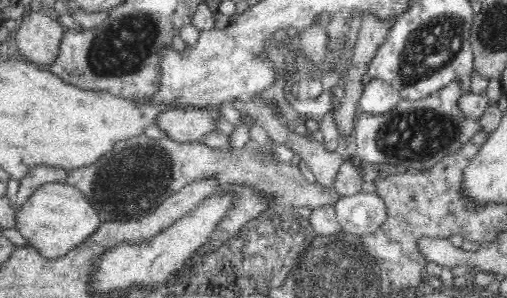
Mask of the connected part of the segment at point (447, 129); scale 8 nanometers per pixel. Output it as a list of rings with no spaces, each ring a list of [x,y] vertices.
[[[453,81],[426,98],[401,99],[390,112],[384,114],[359,112],[355,125],[357,157],[362,163],[387,163],[390,167],[413,172],[432,168],[482,129],[480,122],[468,119],[458,108],[458,99],[462,94],[461,82]]]

